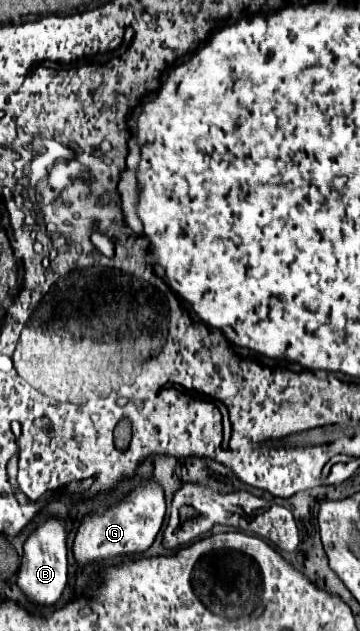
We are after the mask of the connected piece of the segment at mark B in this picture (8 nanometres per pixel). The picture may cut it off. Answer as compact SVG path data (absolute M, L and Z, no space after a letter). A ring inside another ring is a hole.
M48 520L38 526L24 544L24 556L18 570L18 588L36 606L54 606L68 580L68 558L66 558L66 528L60 520Z

